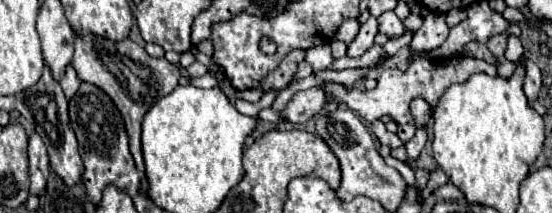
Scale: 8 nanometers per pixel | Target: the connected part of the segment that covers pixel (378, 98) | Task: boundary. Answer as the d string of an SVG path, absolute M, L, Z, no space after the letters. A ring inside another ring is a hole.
M457 55L457 57L451 57L451 59L439 59L439 61L437 59L415 59L407 67L407 71L383 69L381 77L377 79L377 87L373 91L347 89L339 83L327 83L327 91L331 93L331 101L345 103L351 111L359 113L359 117L363 117L369 123L381 119L383 115L389 115L399 125L403 125L403 123L415 125L415 119L411 115L411 109L409 109L413 99L417 99L417 97L425 99L429 103L431 111L433 111L439 103L439 97L447 91L447 87L455 85L455 83L465 83L475 73L497 75L497 69L495 69L495 65L491 65L483 59L475 59L475 57L467 57L467 55Z

